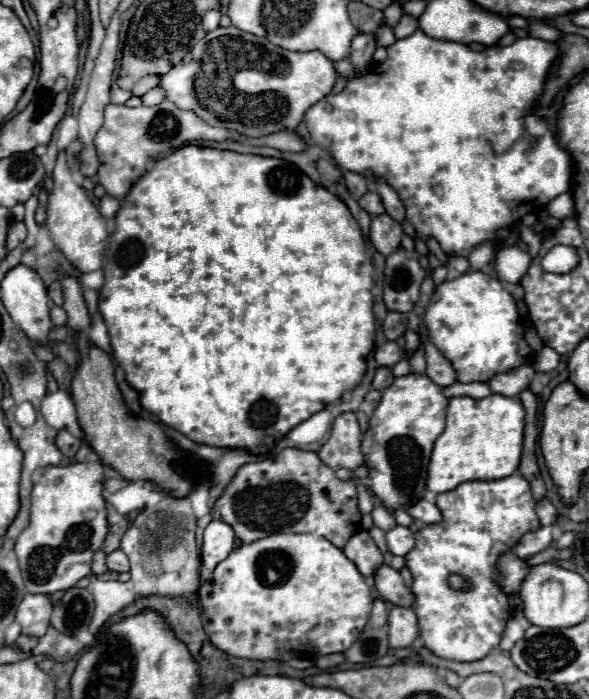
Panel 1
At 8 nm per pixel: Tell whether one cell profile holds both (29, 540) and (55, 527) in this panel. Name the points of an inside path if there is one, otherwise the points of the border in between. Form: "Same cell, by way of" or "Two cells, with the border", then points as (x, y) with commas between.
Same cell, by way of (33, 529)

